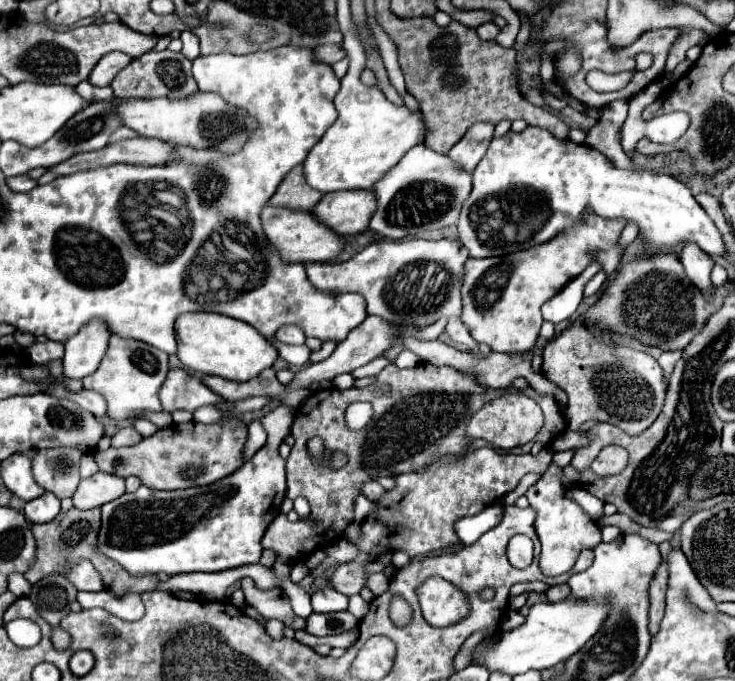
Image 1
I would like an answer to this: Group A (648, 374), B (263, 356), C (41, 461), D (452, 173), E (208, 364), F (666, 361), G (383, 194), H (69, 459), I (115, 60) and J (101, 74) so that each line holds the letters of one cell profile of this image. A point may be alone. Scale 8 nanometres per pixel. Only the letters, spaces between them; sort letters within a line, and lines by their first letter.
A
B E
C H
D G
F
I J

